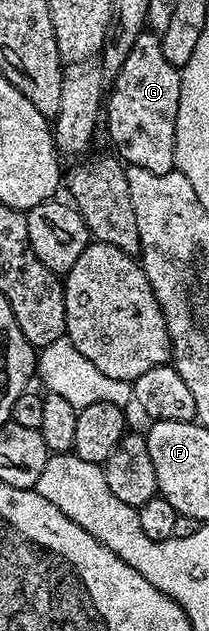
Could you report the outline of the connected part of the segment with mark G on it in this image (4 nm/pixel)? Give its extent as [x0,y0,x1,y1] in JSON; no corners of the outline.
[103,30,181,174]

